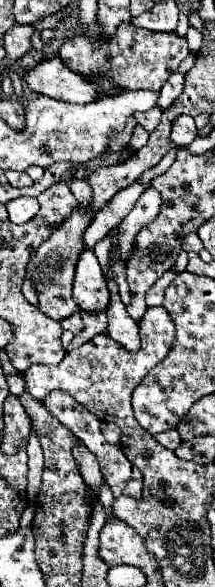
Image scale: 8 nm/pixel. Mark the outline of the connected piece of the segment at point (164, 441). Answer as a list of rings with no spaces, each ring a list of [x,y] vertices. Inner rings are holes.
[[[170,429],[170,431],[166,431],[166,433],[158,433],[158,435],[156,435],[156,439],[160,441],[160,445],[164,445],[164,447],[166,447],[166,449],[170,449],[170,451],[176,451],[176,449],[178,449],[178,445],[182,443],[180,435],[176,433],[176,429]]]

